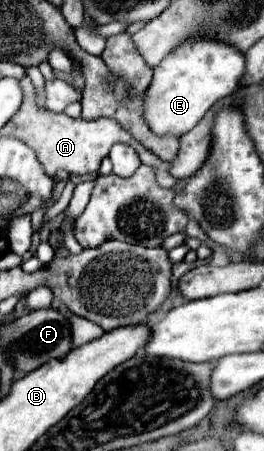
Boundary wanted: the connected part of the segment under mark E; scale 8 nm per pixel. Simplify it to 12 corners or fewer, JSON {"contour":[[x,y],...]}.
{"contour":[[188,39],[144,99],[154,135],[180,137],[234,93],[244,55]]}

